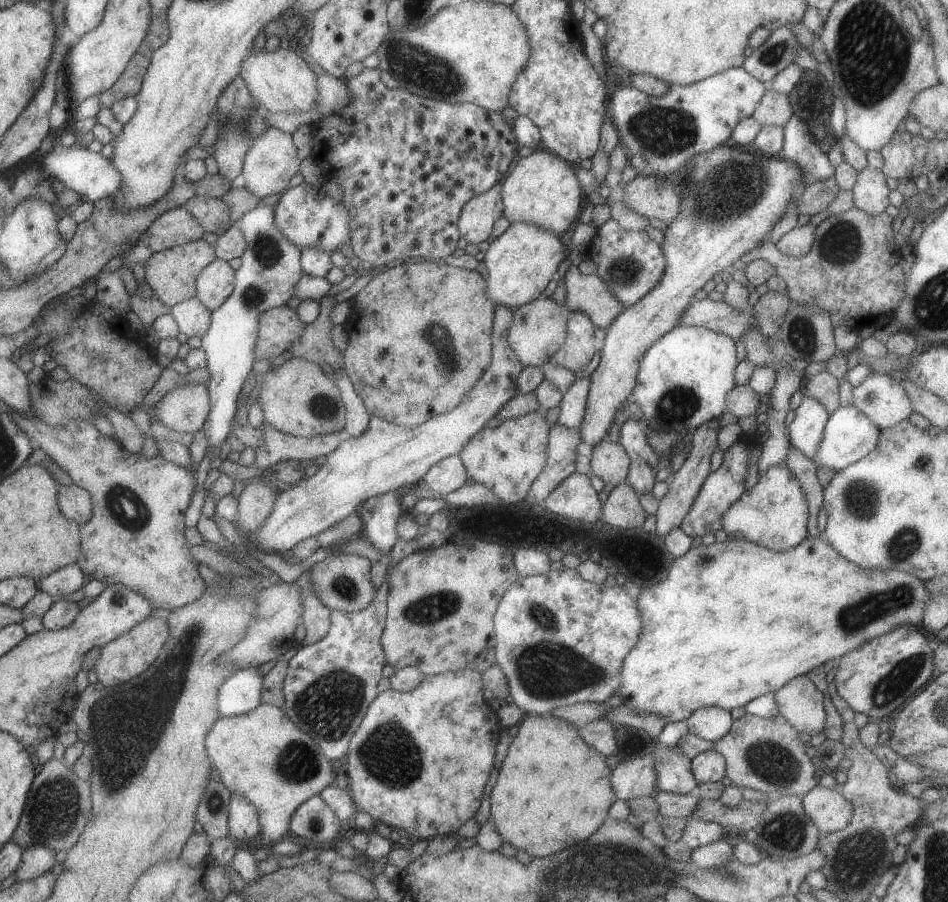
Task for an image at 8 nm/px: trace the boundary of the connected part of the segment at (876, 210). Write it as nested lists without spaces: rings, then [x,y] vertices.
[[[863,168],[856,174],[856,182],[851,190],[853,207],[866,214],[880,214],[889,206],[888,193],[890,190],[879,169]]]

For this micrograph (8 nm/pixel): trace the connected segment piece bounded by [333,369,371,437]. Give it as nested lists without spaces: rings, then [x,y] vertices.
[[[335,369],[333,372],[335,373],[333,385],[337,388],[346,411],[344,430],[350,437],[359,437],[367,429],[371,414],[366,410],[362,399],[356,394],[344,370]]]

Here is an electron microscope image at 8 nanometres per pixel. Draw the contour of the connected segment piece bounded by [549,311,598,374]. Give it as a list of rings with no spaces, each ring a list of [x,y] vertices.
[[[567,312],[566,338],[549,359],[557,367],[567,368],[575,374],[582,366],[588,364],[597,351],[598,344],[594,338],[593,324],[581,312]]]

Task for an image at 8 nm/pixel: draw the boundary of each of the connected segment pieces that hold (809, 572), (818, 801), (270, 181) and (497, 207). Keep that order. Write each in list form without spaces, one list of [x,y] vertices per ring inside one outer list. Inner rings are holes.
[[[807,536],[798,546],[782,552],[766,550],[753,542],[737,539],[713,542],[711,545],[700,544],[695,548],[690,548],[686,554],[674,558],[671,566],[667,568],[667,576],[663,582],[641,590],[639,598],[635,601],[641,622],[640,632],[633,649],[629,650],[623,658],[620,680],[614,694],[619,696],[621,703],[627,708],[645,713],[645,715],[655,714],[663,718],[666,723],[687,721],[695,710],[704,707],[720,707],[731,711],[733,708],[747,705],[760,695],[775,693],[789,680],[800,675],[807,675],[813,668],[822,666],[828,660],[837,660],[843,654],[857,649],[864,641],[889,633],[897,626],[909,625],[922,629],[922,612],[928,594],[929,592],[924,588],[924,582],[912,575],[897,570],[860,570],[847,560],[843,560],[831,546],[828,546],[827,542],[824,542],[822,536]]]
[[[816,785],[801,800],[805,815],[818,831],[833,833],[842,830],[850,822],[851,802],[836,787],[827,789]]]
[[[267,127],[266,132],[257,136],[244,157],[242,175],[244,188],[257,199],[279,194],[287,190],[289,180],[299,171],[300,159],[297,157],[292,136],[279,130]]]
[[[498,182],[486,192],[465,202],[457,220],[460,238],[475,245],[489,241],[493,223],[502,216],[502,210]]]

